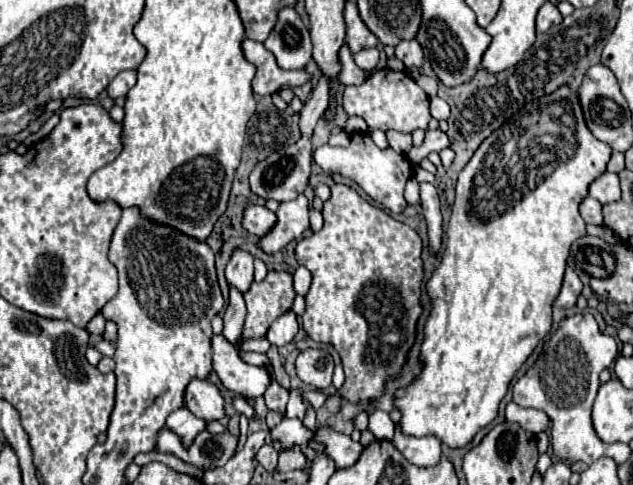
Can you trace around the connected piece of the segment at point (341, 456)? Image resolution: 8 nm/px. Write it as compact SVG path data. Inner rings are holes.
M319 428L313 436L315 440L325 444L325 454L331 456L337 464L337 468L349 468L357 462L357 458L363 452L363 446L359 442L353 442L351 436L337 434L331 428Z

